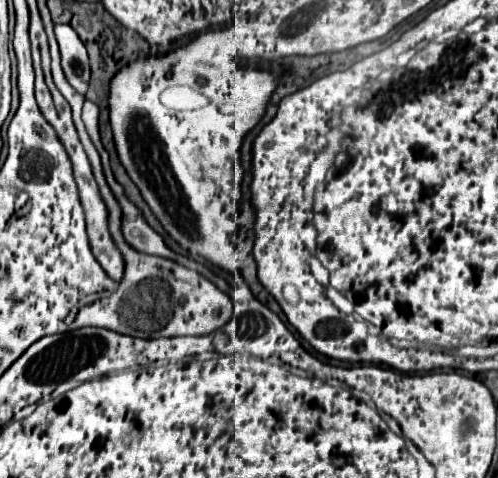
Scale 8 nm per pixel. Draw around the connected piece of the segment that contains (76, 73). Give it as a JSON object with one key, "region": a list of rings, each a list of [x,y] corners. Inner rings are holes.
{"region":[[[55,24],[55,36],[61,50],[61,66],[65,78],[75,90],[79,90],[85,96],[91,80],[91,66],[85,44],[77,36],[77,32],[67,24]]]}

